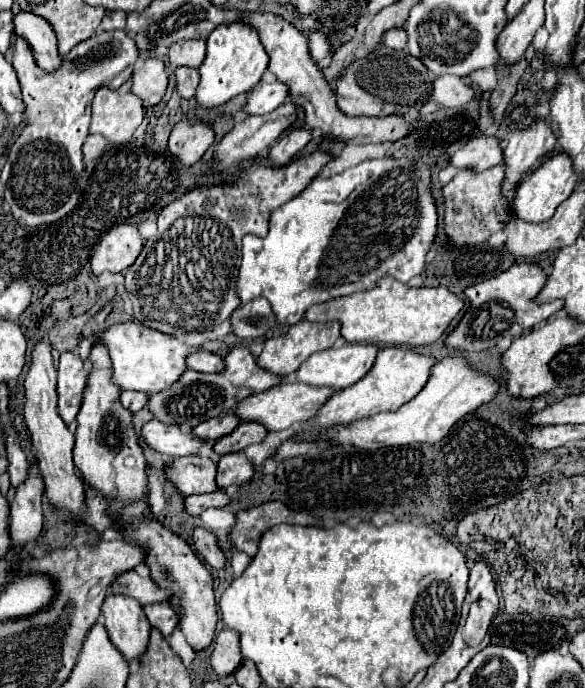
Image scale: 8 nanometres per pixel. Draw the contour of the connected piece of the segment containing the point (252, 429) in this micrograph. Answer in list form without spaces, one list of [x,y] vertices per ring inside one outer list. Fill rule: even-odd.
[[[240,423],[232,433],[224,435],[222,439],[214,441],[214,453],[216,455],[228,455],[228,453],[238,453],[246,449],[248,445],[262,443],[266,437],[266,429],[260,427],[258,423]]]

